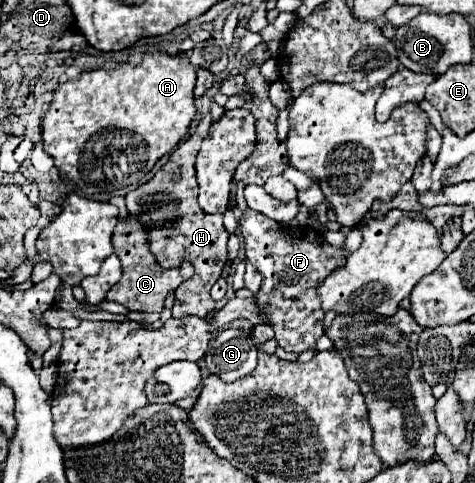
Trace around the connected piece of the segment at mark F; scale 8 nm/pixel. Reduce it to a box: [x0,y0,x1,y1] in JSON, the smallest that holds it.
[239,208,363,354]

